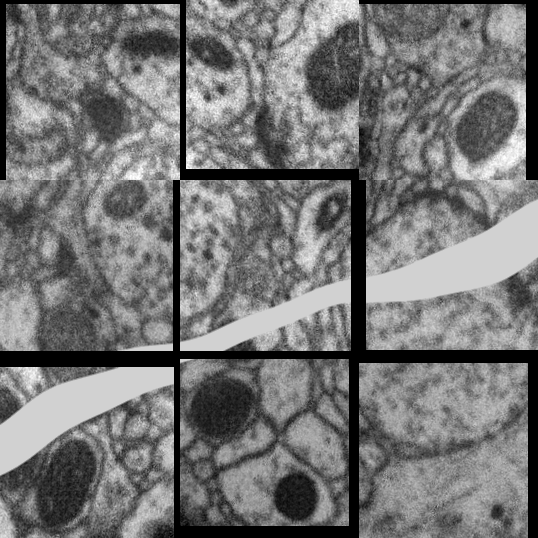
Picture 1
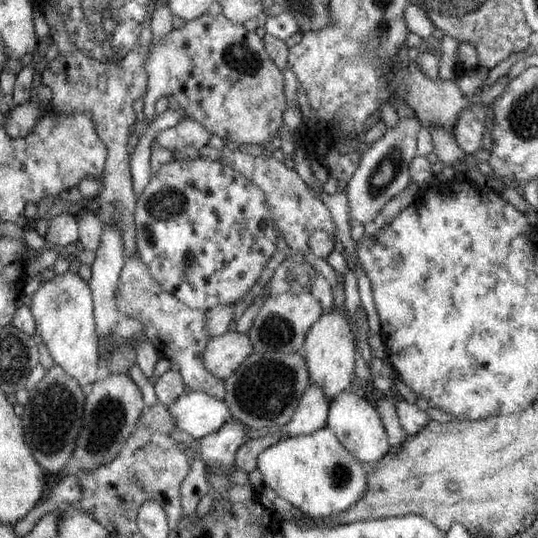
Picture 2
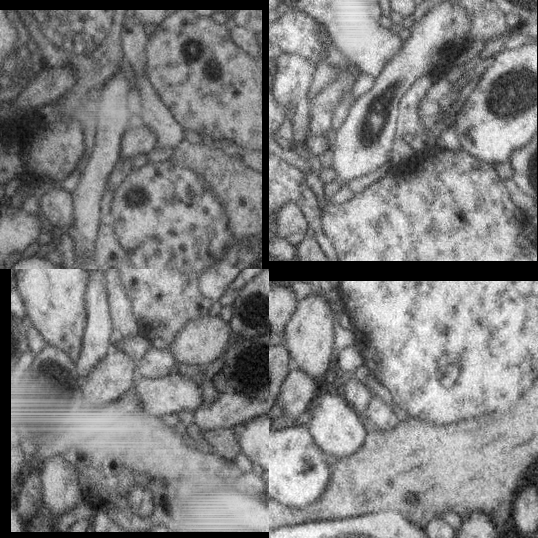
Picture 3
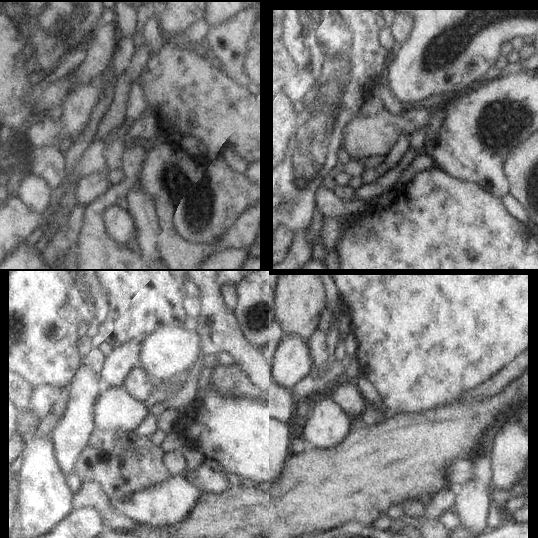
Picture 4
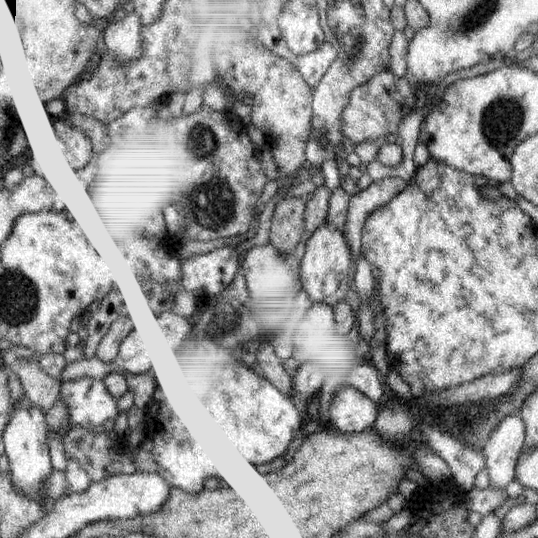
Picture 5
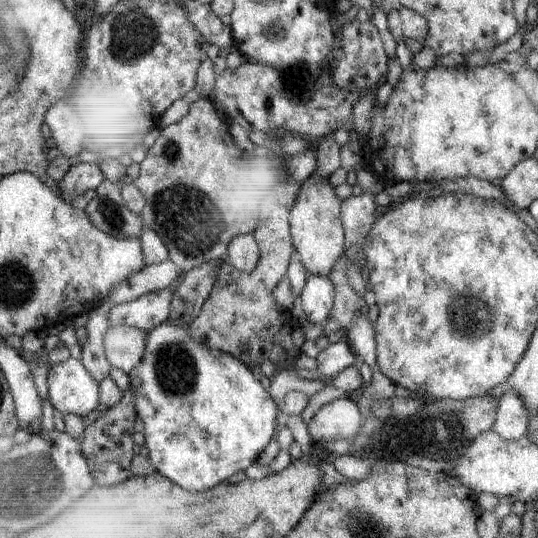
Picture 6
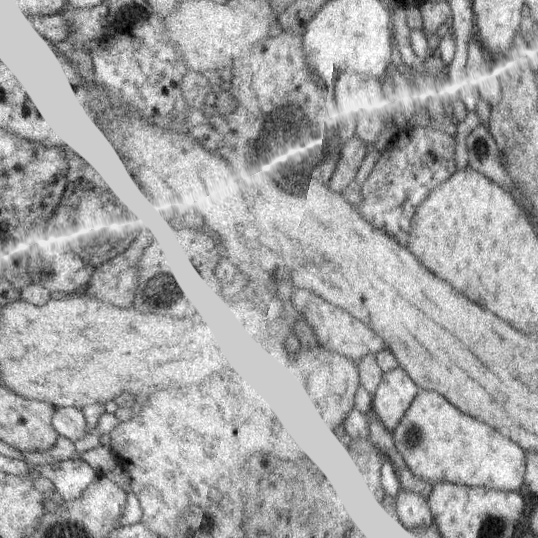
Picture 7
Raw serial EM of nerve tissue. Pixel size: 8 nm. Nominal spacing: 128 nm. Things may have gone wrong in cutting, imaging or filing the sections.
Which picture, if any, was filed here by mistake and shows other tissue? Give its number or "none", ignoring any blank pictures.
7

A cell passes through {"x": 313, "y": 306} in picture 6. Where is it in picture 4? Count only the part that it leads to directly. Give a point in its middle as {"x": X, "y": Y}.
{"x": 292, "y": 362}

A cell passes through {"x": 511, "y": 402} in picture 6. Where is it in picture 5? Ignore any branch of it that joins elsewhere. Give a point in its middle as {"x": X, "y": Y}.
{"x": 505, "y": 446}

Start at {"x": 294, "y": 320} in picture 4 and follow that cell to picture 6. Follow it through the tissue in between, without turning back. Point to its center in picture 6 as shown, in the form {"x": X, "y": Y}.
{"x": 318, "y": 234}

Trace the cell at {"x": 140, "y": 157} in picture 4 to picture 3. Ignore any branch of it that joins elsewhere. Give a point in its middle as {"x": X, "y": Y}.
{"x": 166, "y": 298}

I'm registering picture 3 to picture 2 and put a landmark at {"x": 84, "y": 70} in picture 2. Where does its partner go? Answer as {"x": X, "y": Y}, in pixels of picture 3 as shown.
{"x": 54, "y": 67}

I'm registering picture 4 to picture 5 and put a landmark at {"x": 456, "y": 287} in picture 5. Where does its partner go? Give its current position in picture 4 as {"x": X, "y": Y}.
{"x": 430, "y": 300}

